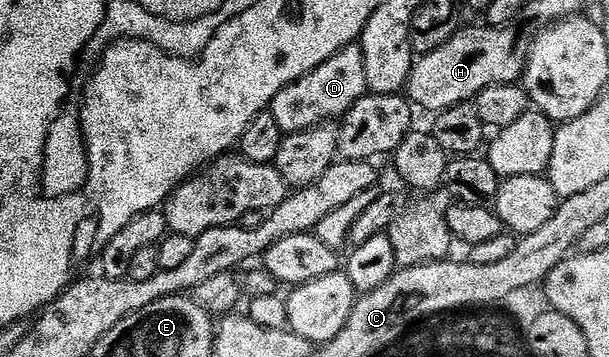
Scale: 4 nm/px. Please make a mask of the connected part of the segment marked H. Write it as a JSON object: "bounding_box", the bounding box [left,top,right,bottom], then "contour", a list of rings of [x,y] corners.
{"bounding_box":[405,24,521,112],"contour":[[[486,24],[461,28],[441,48],[428,54],[420,54],[412,61],[411,74],[407,77],[405,94],[416,107],[424,106],[430,112],[442,112],[462,102],[472,101],[485,88],[515,84],[521,78],[521,54],[519,38],[511,28],[492,28]]]}

